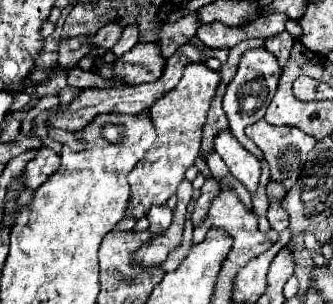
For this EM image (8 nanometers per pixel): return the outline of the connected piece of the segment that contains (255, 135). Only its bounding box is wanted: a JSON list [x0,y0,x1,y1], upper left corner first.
[245,120,317,190]

